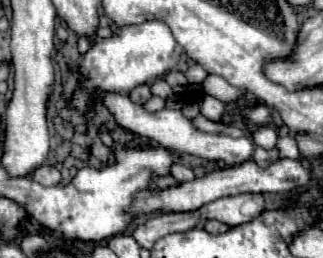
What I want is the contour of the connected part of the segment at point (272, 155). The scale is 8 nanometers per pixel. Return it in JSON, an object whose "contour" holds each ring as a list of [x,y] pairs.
{"contour":[[[256,147],[252,159],[260,165],[260,167],[268,167],[272,161],[278,159],[278,151],[272,149],[272,151],[266,151],[262,147]]]}

